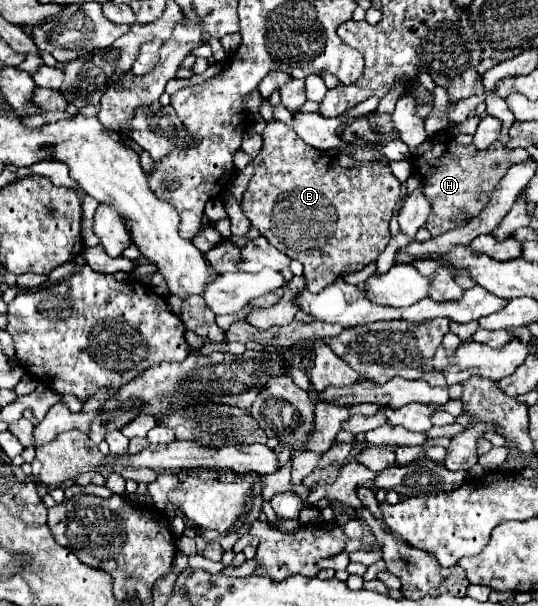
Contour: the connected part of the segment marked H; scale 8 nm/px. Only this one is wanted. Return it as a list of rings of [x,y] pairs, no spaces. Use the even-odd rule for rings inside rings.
[[[443,131],[427,137],[411,155],[411,163],[413,173],[421,181],[419,189],[431,203],[431,213],[425,227],[433,237],[437,237],[449,229],[455,229],[457,225],[465,225],[467,219],[477,217],[477,213],[481,213],[481,209],[489,203],[489,197],[505,171],[513,163],[521,161],[517,159],[517,149],[505,149],[499,141],[495,141],[489,149],[479,151],[475,145],[455,143],[455,137]],[[463,215],[467,215],[467,219],[463,219]]]

